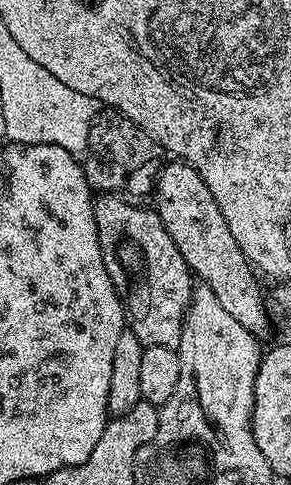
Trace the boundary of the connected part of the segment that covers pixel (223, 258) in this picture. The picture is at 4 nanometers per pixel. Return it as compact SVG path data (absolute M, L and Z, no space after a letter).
M169 163L157 174L155 211L167 234L171 234L171 242L175 242L179 254L183 254L183 262L187 262L190 273L209 288L215 298L219 298L223 310L227 310L227 314L231 314L231 318L235 318L243 330L252 336L264 338L269 332L269 312L265 309L265 300L257 285L258 273L243 250L239 250L239 242L235 242L227 226L227 218L223 218L223 210L219 210L211 190L207 190L207 182L199 178L190 164Z

